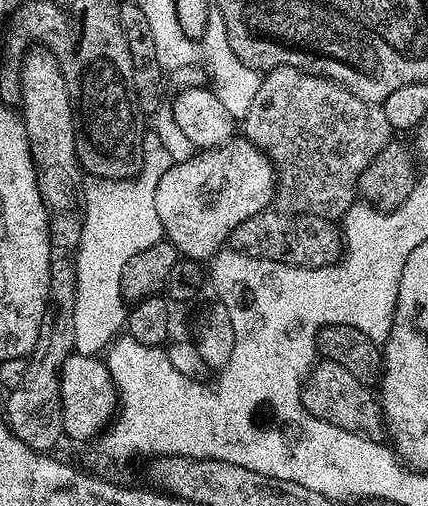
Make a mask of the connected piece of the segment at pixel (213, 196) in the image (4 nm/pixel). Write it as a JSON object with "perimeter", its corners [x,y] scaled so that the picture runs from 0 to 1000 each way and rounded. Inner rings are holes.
{"perimeter":[[[549,271],[512,291],[465,296],[444,316],[400,320],[393,342],[383,342],[364,366],[364,425],[374,429],[381,466],[414,492],[418,506],[491,516],[530,486],[537,464],[563,439],[624,415],[643,393],[640,324],[582,275]]]}

